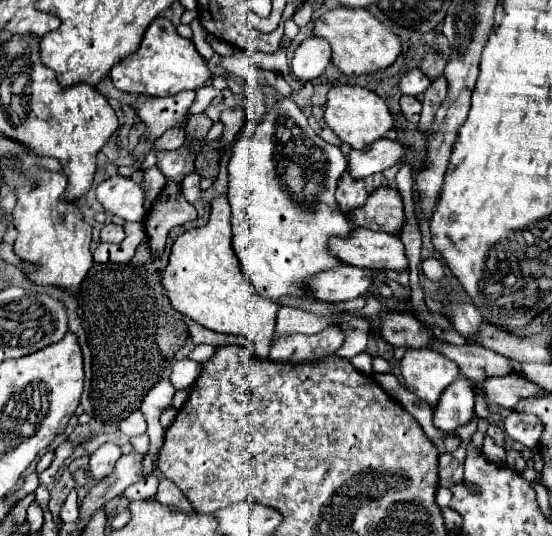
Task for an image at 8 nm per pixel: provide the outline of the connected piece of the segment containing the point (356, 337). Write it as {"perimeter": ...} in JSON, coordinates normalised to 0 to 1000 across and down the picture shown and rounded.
{"perimeter":[[[621,588],[618,603],[611,610],[625,621],[625,640],[618,644],[614,655],[607,655],[607,662],[621,666],[621,670],[636,670],[647,659],[661,655],[668,632],[668,603],[665,603],[665,595]]]}

